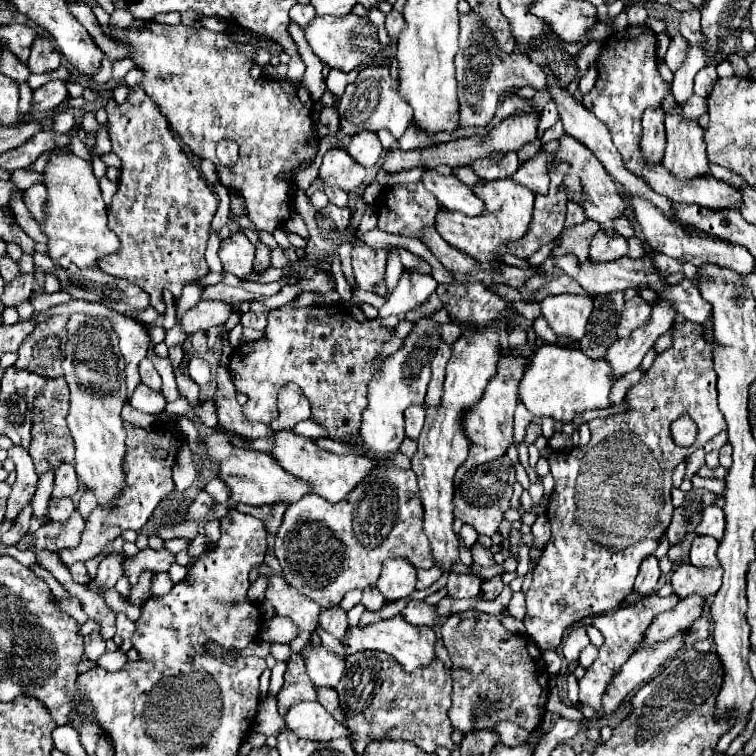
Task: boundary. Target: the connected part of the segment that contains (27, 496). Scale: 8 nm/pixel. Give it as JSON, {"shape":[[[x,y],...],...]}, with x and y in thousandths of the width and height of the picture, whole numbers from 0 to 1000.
{"shape":[[[16,590],[11,595],[13,608],[21,614],[21,640],[16,643],[16,653],[11,656],[11,672],[8,672],[8,685],[21,685],[26,675],[32,675],[34,667],[40,667],[45,651],[48,651],[48,638],[50,627],[45,622],[45,611],[37,601],[37,595],[26,590]]]}

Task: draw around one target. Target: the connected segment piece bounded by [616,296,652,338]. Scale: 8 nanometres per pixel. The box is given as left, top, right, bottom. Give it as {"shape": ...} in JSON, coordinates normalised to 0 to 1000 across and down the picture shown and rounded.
{"shape":[[[847,392],[828,397],[825,410],[820,413],[820,426],[817,426],[817,437],[815,437],[817,447],[831,447],[841,431],[854,429],[860,421],[860,410],[862,410],[862,405],[857,399],[852,399]]]}

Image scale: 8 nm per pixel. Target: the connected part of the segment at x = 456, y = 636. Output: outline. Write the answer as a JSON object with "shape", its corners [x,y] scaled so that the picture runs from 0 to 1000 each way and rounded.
{"shape":[[[616,807],[608,812],[598,812],[585,823],[582,844],[598,873],[595,889],[601,897],[601,913],[598,913],[598,937],[593,939],[593,947],[603,966],[608,966],[611,971],[638,963],[651,966],[651,960],[656,960],[661,952],[677,952],[693,966],[706,966],[714,958],[725,926],[725,892],[720,889],[714,857],[709,857],[709,852],[704,852],[698,841],[672,836],[656,815]]]}

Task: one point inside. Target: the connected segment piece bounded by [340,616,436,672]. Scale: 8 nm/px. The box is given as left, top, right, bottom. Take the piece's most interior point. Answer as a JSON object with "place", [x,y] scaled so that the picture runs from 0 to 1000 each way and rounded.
{"place":[545,854]}

